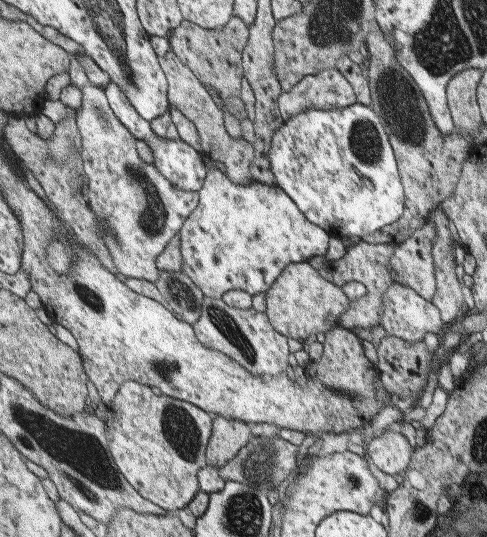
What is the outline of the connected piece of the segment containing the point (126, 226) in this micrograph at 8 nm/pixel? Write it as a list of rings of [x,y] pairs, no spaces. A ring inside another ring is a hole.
[[[89,84],[83,88],[84,105],[76,116],[82,134],[85,174],[91,185],[91,208],[105,221],[104,239],[118,269],[127,277],[157,282],[160,277],[160,260],[174,238],[181,233],[183,225],[198,208],[200,194],[188,191],[172,183],[154,163],[145,162],[138,149],[138,138],[121,122],[113,112],[107,98],[106,89]]]

